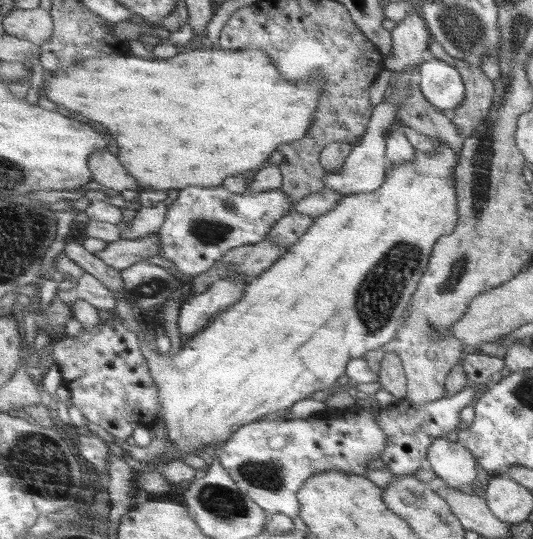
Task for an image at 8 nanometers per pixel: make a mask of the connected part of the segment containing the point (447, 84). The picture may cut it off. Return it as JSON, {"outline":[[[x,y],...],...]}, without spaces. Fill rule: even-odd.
{"outline":[[[433,58],[417,69],[422,95],[438,111],[452,111],[465,101],[465,82],[456,67]]]}

